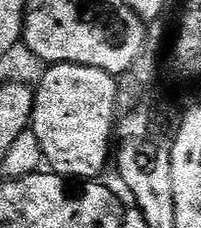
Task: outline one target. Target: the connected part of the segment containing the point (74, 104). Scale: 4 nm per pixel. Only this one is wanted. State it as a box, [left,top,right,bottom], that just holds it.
[30,64,118,182]

